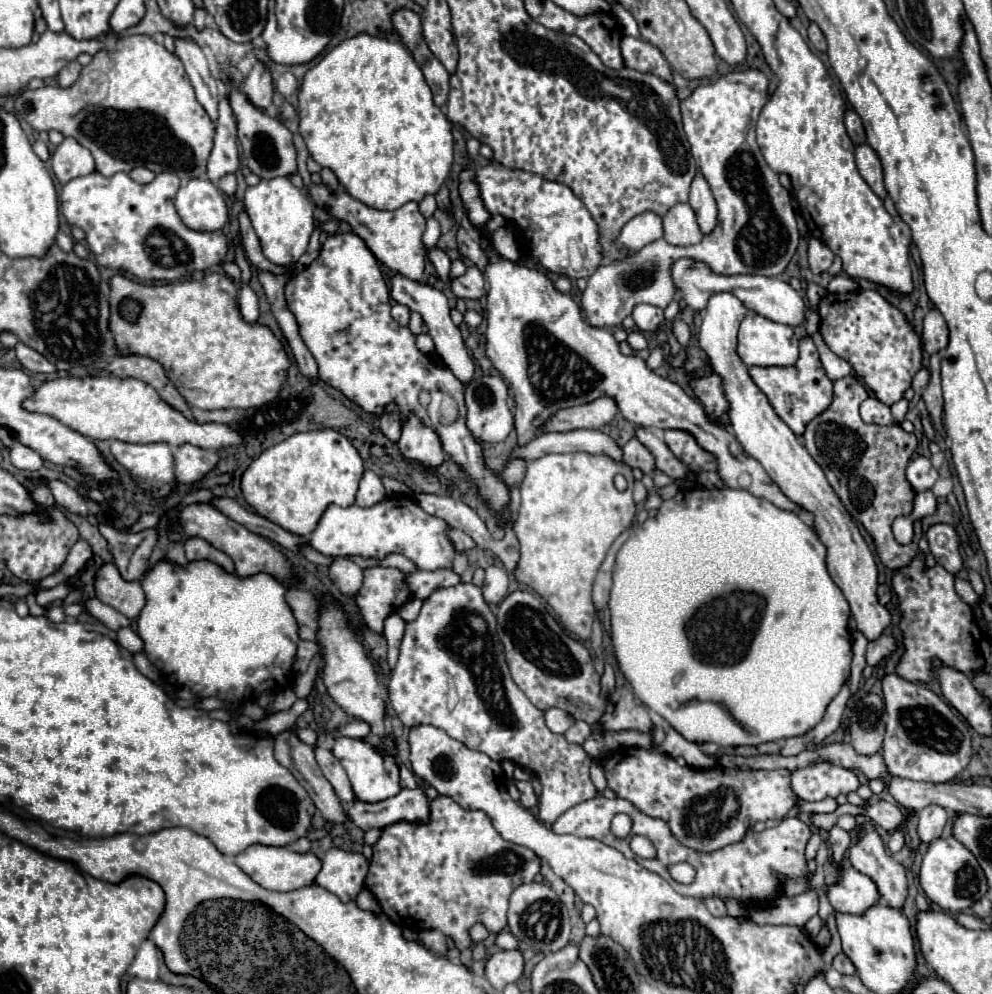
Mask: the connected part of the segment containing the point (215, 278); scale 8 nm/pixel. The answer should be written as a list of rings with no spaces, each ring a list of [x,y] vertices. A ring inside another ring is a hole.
[[[115,274],[109,280],[111,294],[111,316],[113,326],[109,322],[115,348],[121,356],[147,356],[163,364],[167,378],[175,384],[181,396],[193,406],[201,410],[227,410],[227,408],[257,408],[271,402],[285,382],[285,374],[289,368],[289,358],[281,346],[281,342],[273,336],[267,326],[247,324],[237,310],[237,288],[225,274],[209,274],[201,282],[173,282],[165,286],[143,286],[131,282],[123,274]],[[123,300],[133,300],[141,306],[141,312],[135,320],[125,320],[117,306]]]

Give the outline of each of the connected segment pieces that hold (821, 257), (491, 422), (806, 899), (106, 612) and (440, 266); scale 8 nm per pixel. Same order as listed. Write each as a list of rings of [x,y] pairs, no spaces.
[[[817,238],[809,240],[809,268],[815,276],[821,276],[823,272],[829,270],[835,254]]]
[[[481,376],[465,386],[467,402],[467,428],[481,442],[503,442],[513,430],[513,414],[507,408],[507,384],[501,376]]]
[[[809,890],[793,898],[777,898],[771,906],[761,908],[751,916],[757,924],[773,924],[773,926],[797,926],[803,928],[809,918],[817,914],[817,892]]]
[[[97,598],[87,600],[87,610],[89,610],[89,614],[93,614],[97,620],[101,620],[111,630],[119,630],[119,628],[131,626],[131,620],[129,618],[125,618],[123,614],[119,614],[115,608],[99,602]]]
[[[429,248],[429,250],[427,250],[427,256],[429,256],[431,264],[435,266],[437,276],[439,276],[441,280],[449,280],[449,268],[451,268],[449,256],[447,256],[441,248]]]

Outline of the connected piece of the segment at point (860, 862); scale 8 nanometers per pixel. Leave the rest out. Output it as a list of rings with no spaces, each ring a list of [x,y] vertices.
[[[873,824],[863,826],[861,838],[849,854],[853,868],[867,874],[875,882],[881,900],[885,900],[891,908],[901,910],[907,898],[905,868],[885,852]]]

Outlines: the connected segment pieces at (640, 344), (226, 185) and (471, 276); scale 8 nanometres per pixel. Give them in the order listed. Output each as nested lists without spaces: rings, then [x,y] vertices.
[[[639,330],[629,332],[627,342],[629,342],[629,346],[631,346],[635,352],[639,352],[639,350],[645,350],[645,348],[647,348],[647,338],[645,338],[645,336],[643,336],[643,332],[639,332]]]
[[[227,174],[227,176],[223,176],[223,178],[217,182],[217,188],[219,188],[223,194],[233,194],[235,188],[237,188],[235,174]]]
[[[469,266],[463,276],[451,282],[451,290],[457,298],[477,300],[485,294],[485,276],[477,266]]]

